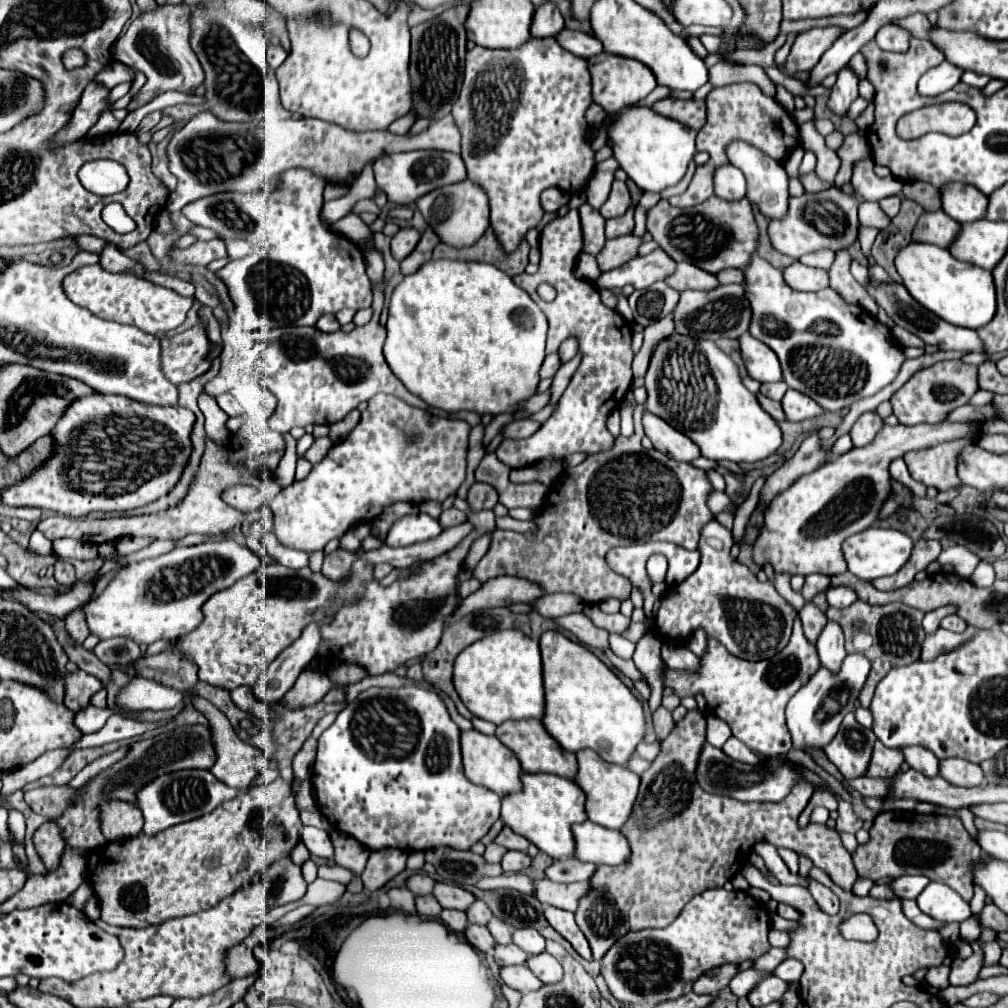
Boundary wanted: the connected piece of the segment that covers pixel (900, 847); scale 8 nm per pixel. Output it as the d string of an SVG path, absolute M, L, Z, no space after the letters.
M890 810L876 816L870 830L870 842L858 846L852 860L858 874L874 882L884 876L898 878L904 874L922 874L932 882L944 882L970 902L974 896L970 862L978 860L980 854L980 846L976 846L964 826L958 826L958 818Z

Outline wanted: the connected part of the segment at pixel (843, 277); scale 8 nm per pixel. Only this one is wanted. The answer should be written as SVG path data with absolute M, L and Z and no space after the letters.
M838 250L836 252L836 262L830 270L830 286L846 300L846 302L856 302L856 306L860 306L862 310L868 310L868 314L872 314L876 318L878 314L878 306L876 302L864 292L864 288L854 280L854 276L850 274L850 254L848 250Z

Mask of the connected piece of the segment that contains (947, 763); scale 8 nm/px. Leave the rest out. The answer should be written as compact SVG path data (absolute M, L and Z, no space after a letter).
M960 758L940 760L940 776L946 778L946 782L950 782L954 786L964 786L964 788L978 786L984 780L982 768L978 764L972 764L968 760L960 760Z

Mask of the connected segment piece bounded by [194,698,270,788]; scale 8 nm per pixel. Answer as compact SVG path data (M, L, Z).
M194 698L194 708L196 708L198 712L202 712L202 714L208 718L208 722L210 722L212 744L214 744L214 752L216 752L216 762L214 762L214 766L210 768L210 772L212 772L220 782L224 782L224 784L230 786L230 788L248 788L250 782L258 776L258 772L260 772L262 768L268 768L268 766L270 766L268 760L264 758L264 754L262 754L258 748L242 742L242 740L238 738L238 734L234 732L230 720L228 720L216 706L212 706L210 702L206 702L206 700L202 700L202 698Z

